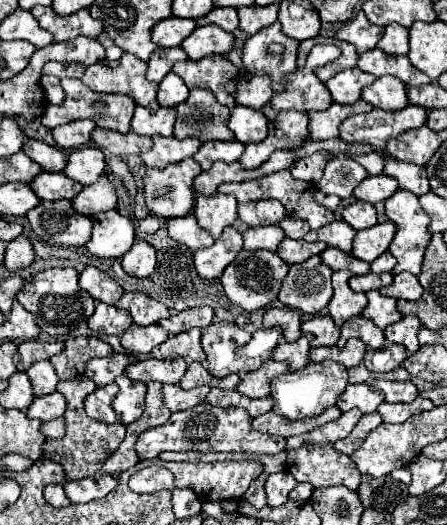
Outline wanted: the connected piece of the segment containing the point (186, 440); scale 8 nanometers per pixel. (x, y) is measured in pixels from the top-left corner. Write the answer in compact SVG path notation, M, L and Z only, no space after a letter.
M201 403L187 411L177 411L165 425L143 431L135 443L141 461L155 459L161 451L237 451L274 455L285 450L286 439L251 429L251 417L243 409L221 409Z

